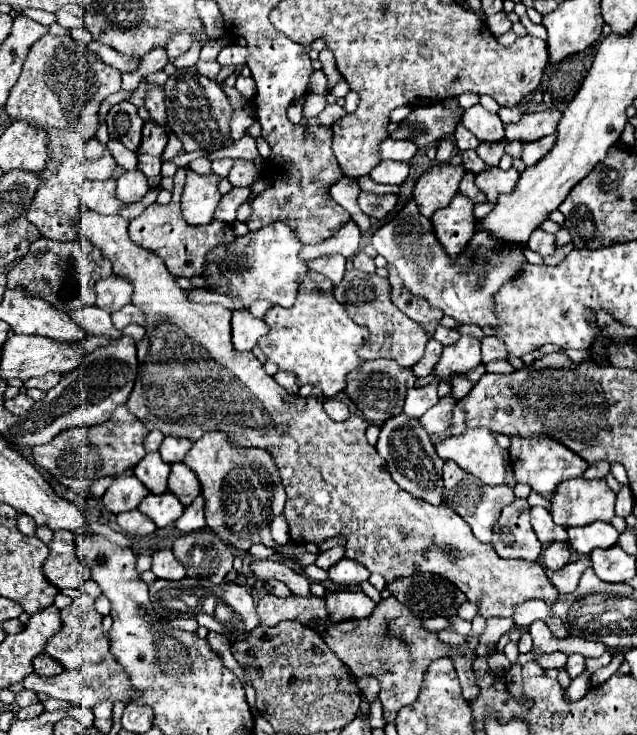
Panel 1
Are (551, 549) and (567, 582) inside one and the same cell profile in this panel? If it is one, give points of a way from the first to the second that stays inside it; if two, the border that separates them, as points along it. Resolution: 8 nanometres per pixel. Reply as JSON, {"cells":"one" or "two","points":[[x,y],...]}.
{"cells":"two","points":[[546,569],[553,571],[560,570],[560,568],[563,568],[566,564],[569,564],[575,557]]}

